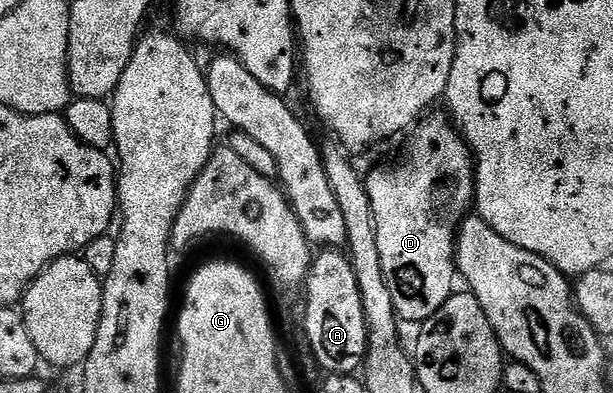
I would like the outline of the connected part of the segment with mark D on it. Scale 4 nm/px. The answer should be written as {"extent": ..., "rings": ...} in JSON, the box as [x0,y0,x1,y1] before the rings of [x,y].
{"extent":[364,116,476,322],"rings":[[[445,116],[429,117],[419,120],[416,128],[409,134],[410,142],[406,145],[406,158],[403,159],[402,165],[396,166],[391,173],[386,169],[374,169],[370,174],[367,172],[364,177],[376,223],[380,263],[384,263],[384,279],[388,279],[392,303],[403,322],[427,321],[432,315],[436,315],[436,311],[440,311],[440,307],[444,307],[450,294],[455,292],[454,247],[458,239],[458,227],[475,208],[476,162],[469,145],[455,132]]]}

